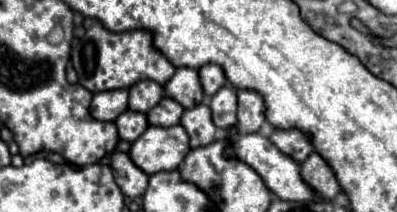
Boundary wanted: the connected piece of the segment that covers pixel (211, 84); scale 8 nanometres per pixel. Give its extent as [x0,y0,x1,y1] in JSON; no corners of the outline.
[199,65,225,95]

